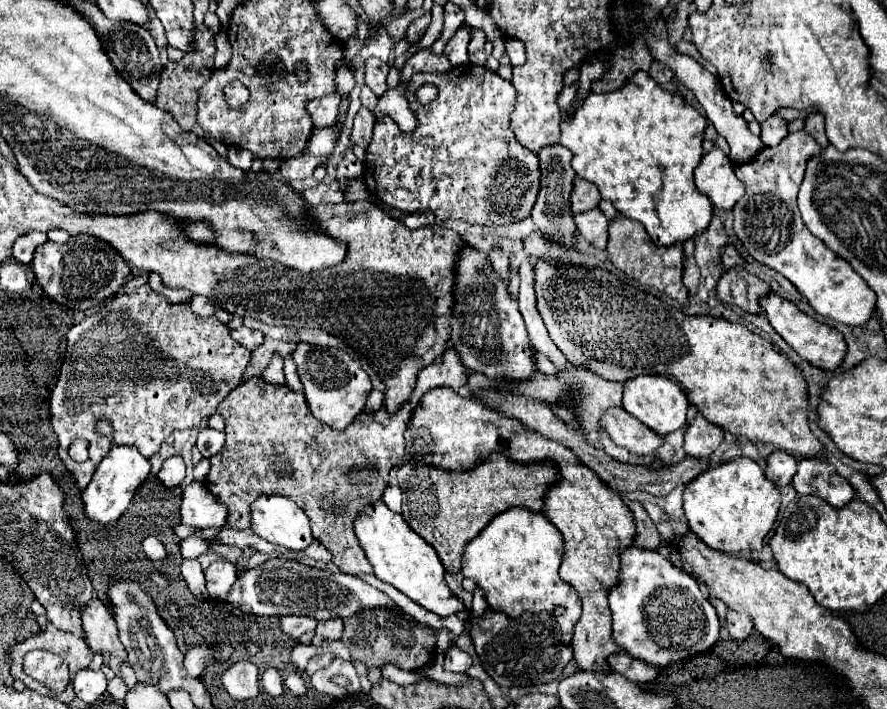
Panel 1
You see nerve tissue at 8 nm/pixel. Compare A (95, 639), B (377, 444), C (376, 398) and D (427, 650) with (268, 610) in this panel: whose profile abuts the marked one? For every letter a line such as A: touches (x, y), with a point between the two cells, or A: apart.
A: apart
B: touches (348, 573)
C: apart
D: touches (381, 608)

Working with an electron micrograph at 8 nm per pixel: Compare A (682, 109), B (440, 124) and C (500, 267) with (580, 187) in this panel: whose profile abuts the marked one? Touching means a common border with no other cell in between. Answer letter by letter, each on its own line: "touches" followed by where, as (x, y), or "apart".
A: touches (593, 183)
B: apart
C: apart

